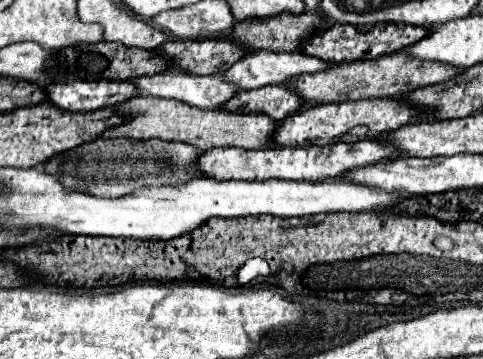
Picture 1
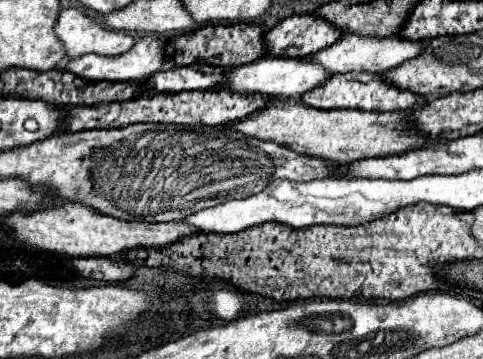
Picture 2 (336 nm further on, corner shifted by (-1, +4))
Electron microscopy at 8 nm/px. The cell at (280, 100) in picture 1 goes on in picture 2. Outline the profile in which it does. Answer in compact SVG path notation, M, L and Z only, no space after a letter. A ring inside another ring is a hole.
M350 72L350 74L334 74L328 78L324 84L318 84L306 96L302 96L302 102L312 108L322 108L322 110L332 110L332 108L346 108L354 110L368 110L368 112L392 112L392 110L410 110L418 104L424 104L426 100L408 92L400 90L392 84L386 84L380 74L364 74L364 72Z

